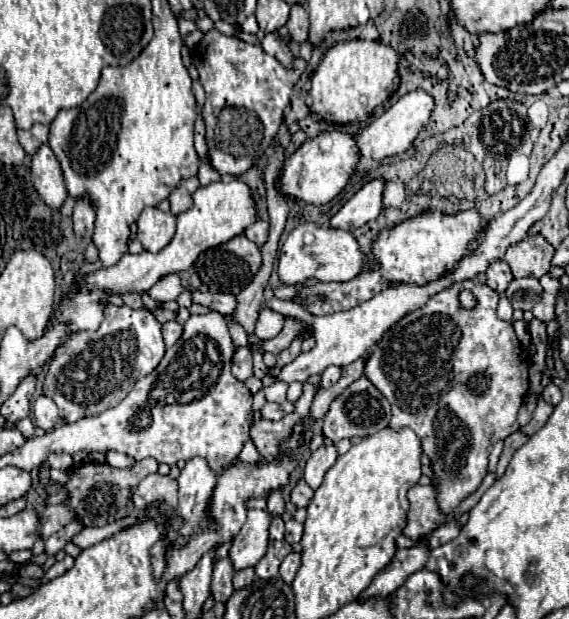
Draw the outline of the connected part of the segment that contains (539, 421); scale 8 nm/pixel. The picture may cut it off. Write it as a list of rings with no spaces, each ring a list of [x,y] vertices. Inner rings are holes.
[[[539,396],[539,398],[537,398],[537,408],[533,410],[533,418],[531,418],[531,422],[529,422],[525,428],[521,428],[521,432],[525,432],[525,434],[533,436],[539,428],[543,428],[543,426],[545,426],[547,418],[551,416],[551,412],[553,412],[553,404],[545,402],[545,400]]]

